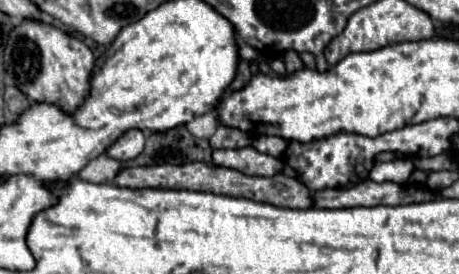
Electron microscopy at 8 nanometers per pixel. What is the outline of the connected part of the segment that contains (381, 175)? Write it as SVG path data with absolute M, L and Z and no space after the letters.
M397 157L389 163L375 163L369 177L377 183L381 181L393 181L393 183L407 183L411 173L415 171L415 165L409 157Z

